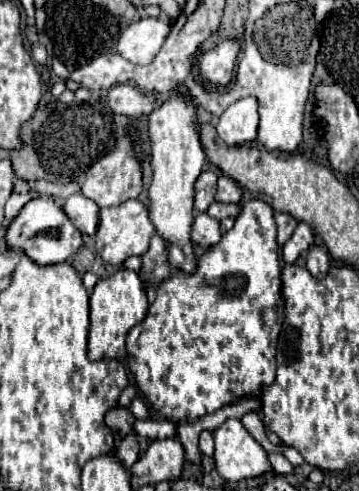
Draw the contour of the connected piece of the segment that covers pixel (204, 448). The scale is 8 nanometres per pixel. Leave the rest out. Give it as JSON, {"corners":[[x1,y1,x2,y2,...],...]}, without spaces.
{"corners":[[201,431,199,435,199,449,203,455,213,455,213,435,211,431]]}

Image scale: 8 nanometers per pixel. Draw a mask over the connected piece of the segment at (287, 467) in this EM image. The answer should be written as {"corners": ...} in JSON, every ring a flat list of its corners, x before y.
{"corners":[[269,453,269,461,271,461,273,469,275,469,277,473,283,473,283,475,293,473,293,469,295,469,295,467,287,461,287,457,281,455,281,453]]}

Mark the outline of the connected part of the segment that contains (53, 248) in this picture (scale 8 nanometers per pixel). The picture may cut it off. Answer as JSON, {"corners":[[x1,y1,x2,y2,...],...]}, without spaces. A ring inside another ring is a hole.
{"corners":[[37,197,31,199,19,213,17,217,9,223,7,233,5,233,7,247,13,251,23,251,31,261,37,265,55,265,71,259,77,249,83,245,81,233,71,225,69,217,63,213,59,205,51,197]]}

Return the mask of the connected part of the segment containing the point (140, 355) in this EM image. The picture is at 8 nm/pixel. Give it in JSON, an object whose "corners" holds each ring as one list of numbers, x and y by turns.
{"corners":[[251,199,251,201,243,201,241,205,241,213,237,215,237,221,233,225,233,229,229,229,229,233,223,235,223,239,211,247,203,257,197,259,197,271,195,273,183,273,183,271,173,271,173,275,163,281,157,287,157,299,155,303,151,303,147,317,137,323,127,337,127,365,129,371,141,391,141,395,145,397,147,403,151,403,151,407,159,413,163,413,167,419,177,421,193,421,197,417,215,413,217,409,221,409,227,403,237,401,239,397,247,397,247,395,259,395,263,385,271,385,275,381,275,345,277,345,277,337,281,331,281,321,283,321,283,299,281,299,281,267,279,267,279,245,277,245,277,227,275,227,275,219,273,219,273,209,269,203,261,201,261,199]]}

